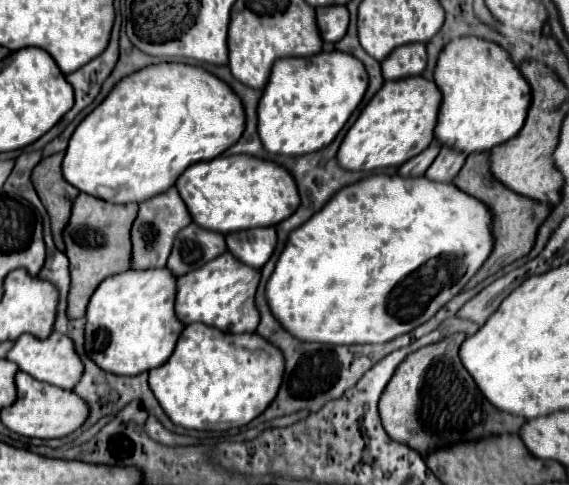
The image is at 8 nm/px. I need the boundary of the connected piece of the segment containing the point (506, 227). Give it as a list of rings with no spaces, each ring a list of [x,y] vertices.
[[[484,151],[484,153],[470,153],[468,159],[466,159],[466,163],[464,163],[464,169],[460,169],[460,173],[456,175],[454,185],[460,187],[466,193],[478,197],[480,201],[484,201],[492,209],[492,213],[494,213],[494,239],[496,239],[494,251],[486,259],[486,263],[482,265],[482,269],[466,285],[466,289],[470,289],[476,283],[484,281],[486,277],[494,275],[496,271],[500,271],[502,267],[510,265],[512,261],[524,257],[532,249],[532,245],[536,241],[538,227],[550,215],[552,205],[540,203],[540,201],[530,201],[530,197],[524,197],[520,193],[514,193],[512,189],[508,189],[506,185],[502,185],[500,181],[496,181],[496,177],[490,171],[490,153],[488,151]]]

